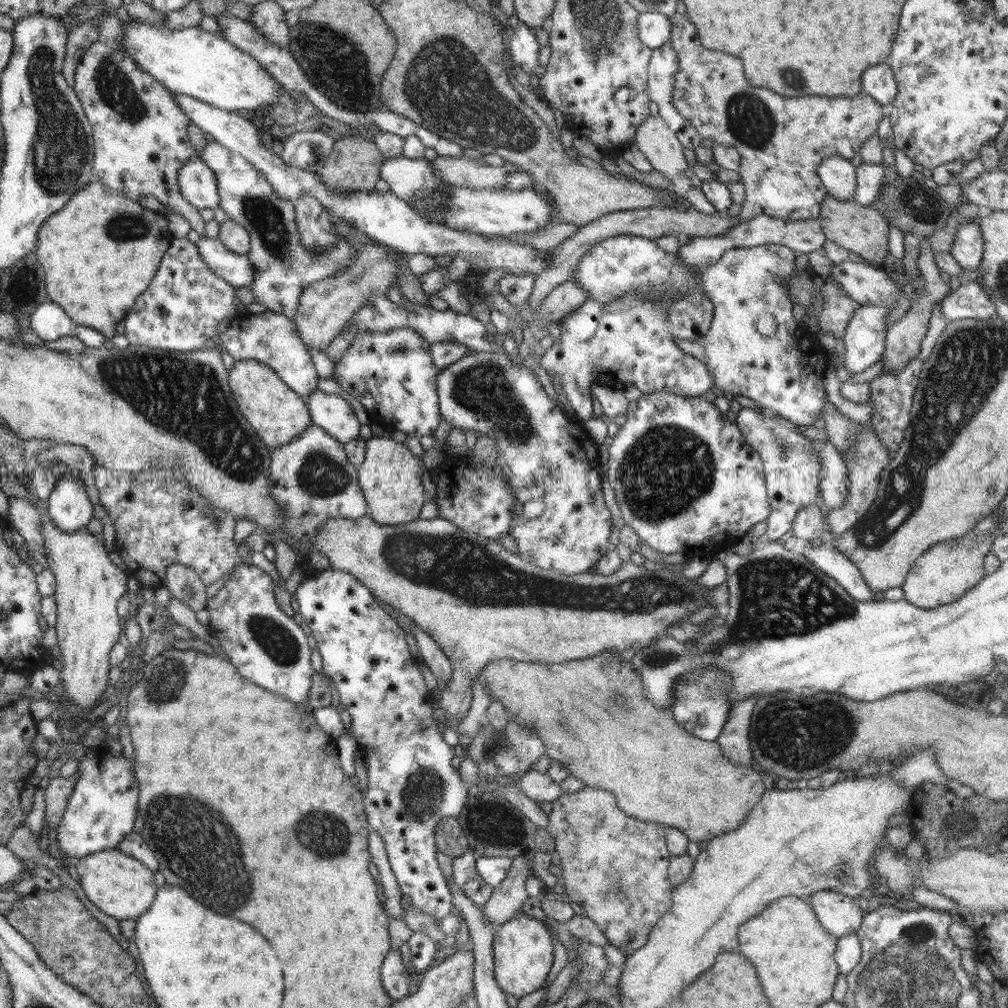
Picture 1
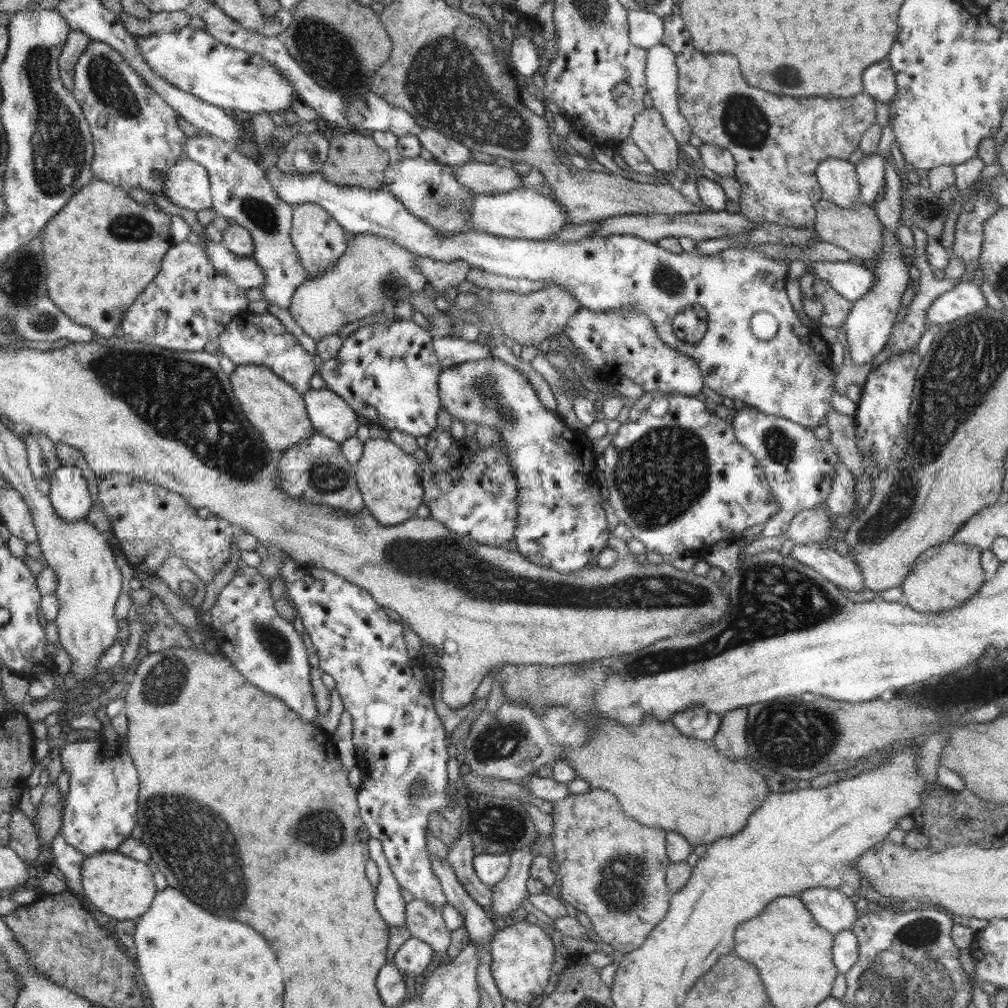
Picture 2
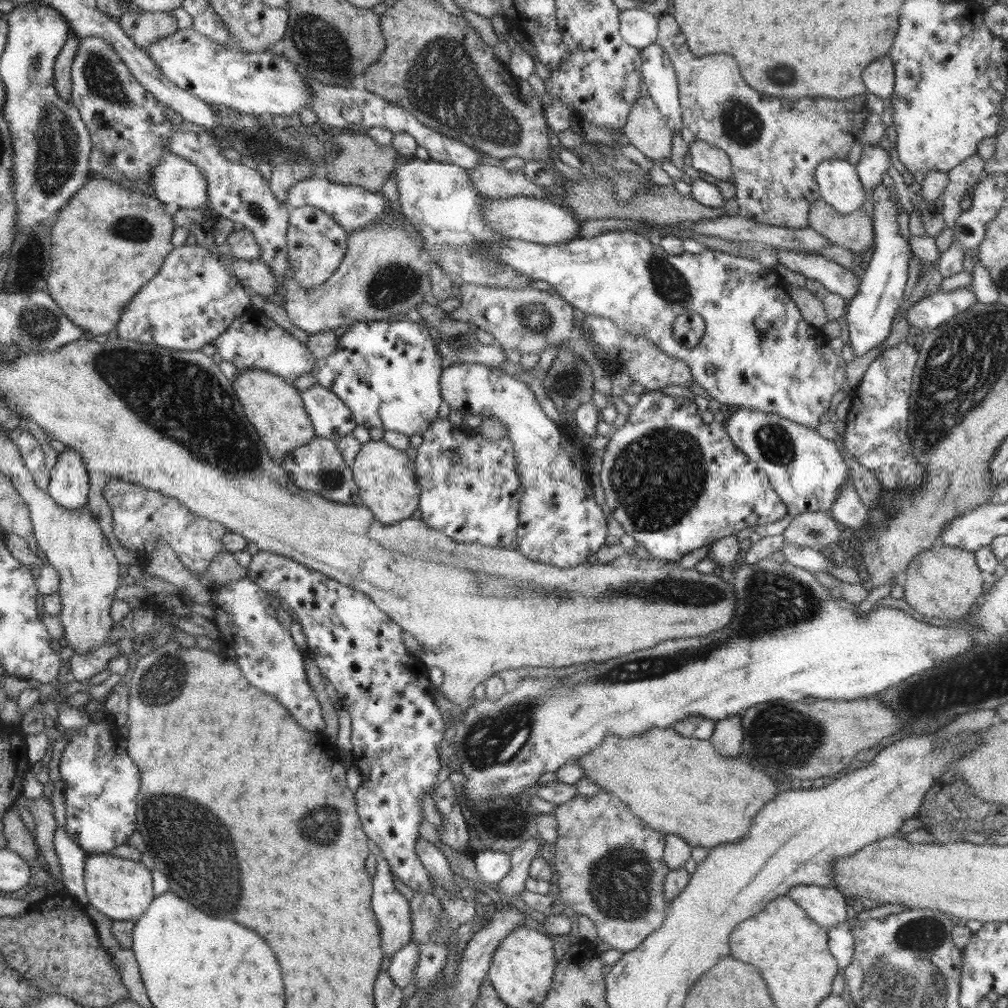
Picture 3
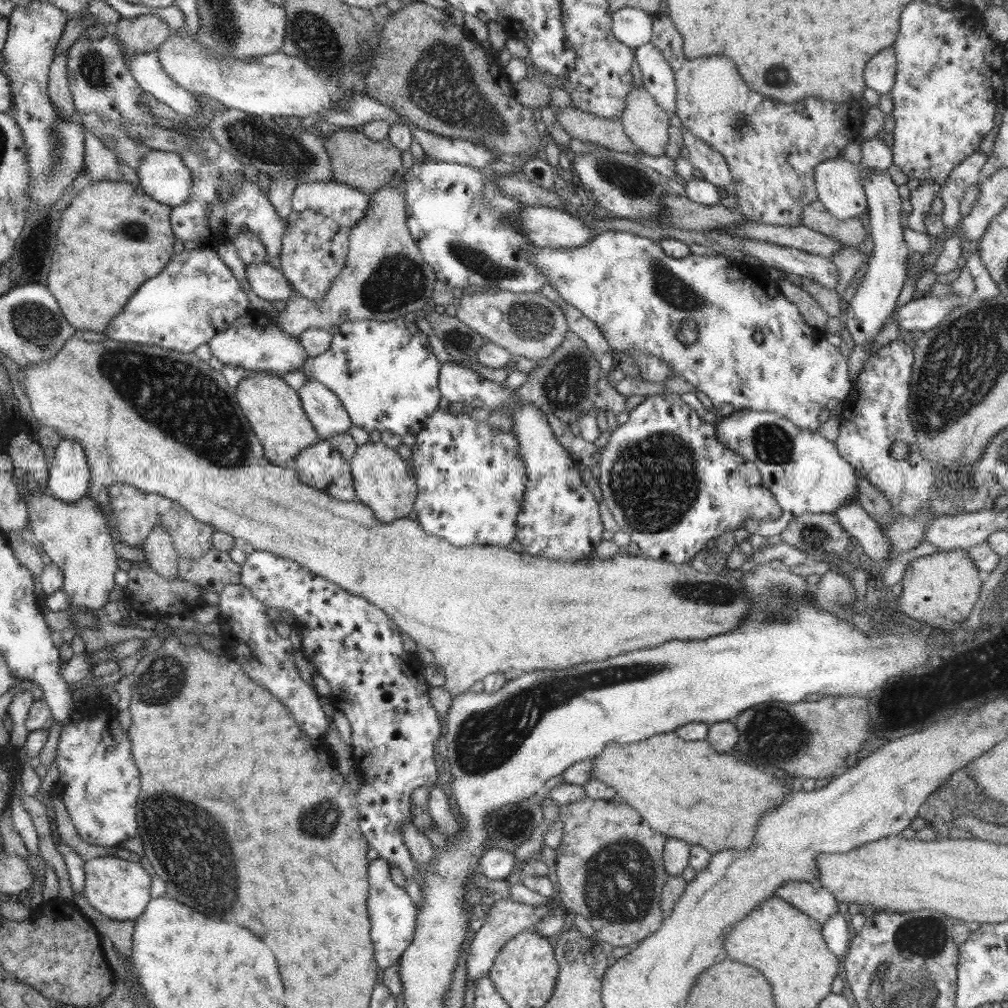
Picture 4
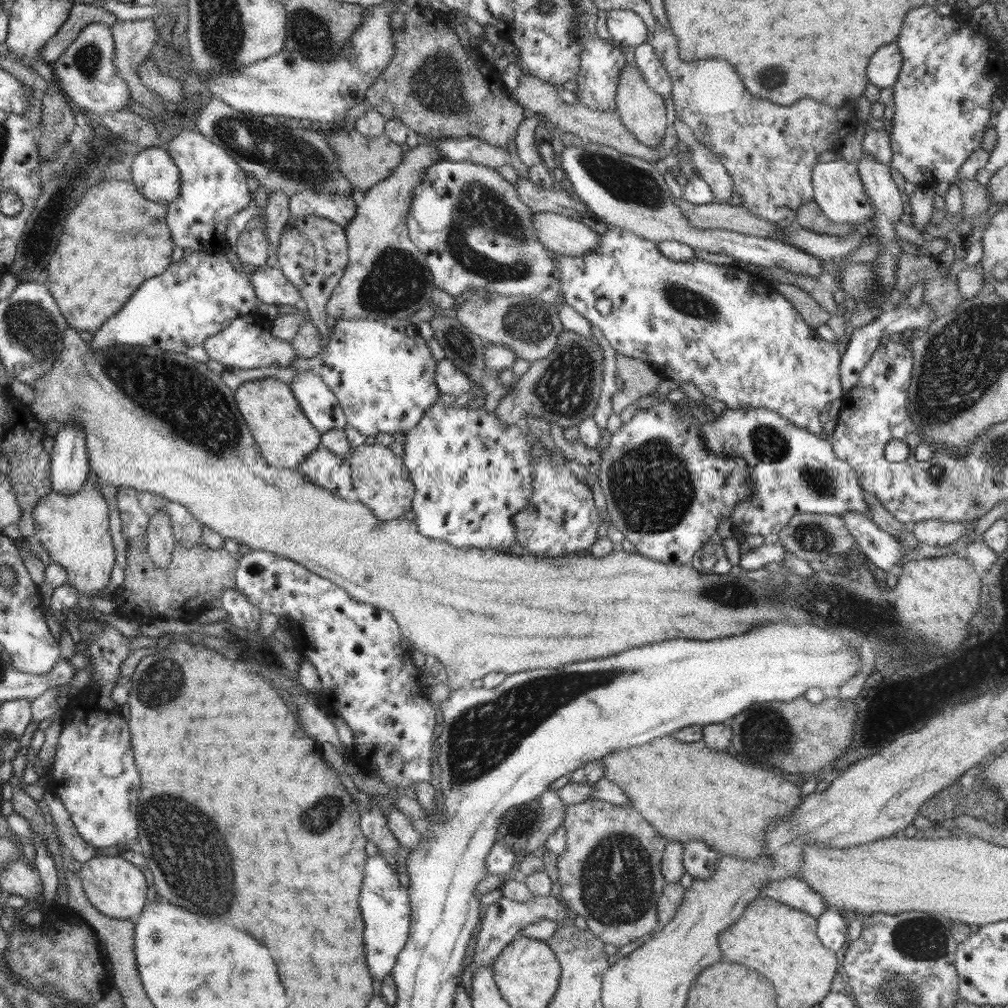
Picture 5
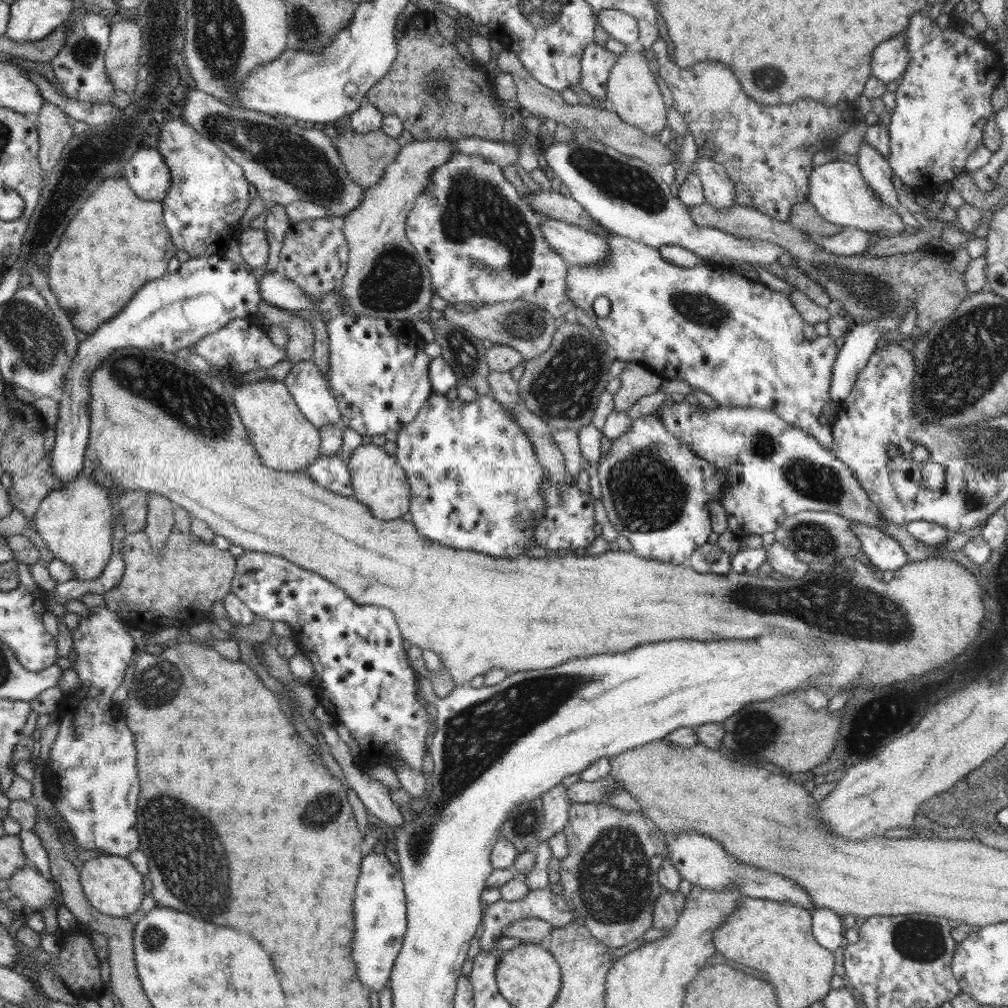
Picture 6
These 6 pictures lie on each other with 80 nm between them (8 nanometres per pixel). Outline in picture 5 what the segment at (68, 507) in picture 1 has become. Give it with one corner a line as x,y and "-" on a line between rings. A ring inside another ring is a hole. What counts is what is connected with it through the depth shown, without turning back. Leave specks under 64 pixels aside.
66,423
59,428
49,456
54,491
71,495
86,484
91,466
83,430
76,423

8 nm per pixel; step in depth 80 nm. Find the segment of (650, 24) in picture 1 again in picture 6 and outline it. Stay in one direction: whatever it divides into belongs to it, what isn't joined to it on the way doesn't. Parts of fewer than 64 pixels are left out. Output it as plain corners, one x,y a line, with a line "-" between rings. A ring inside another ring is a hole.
612,8
601,10
596,14
598,24
611,38
629,47
638,48
639,28
635,18
627,12

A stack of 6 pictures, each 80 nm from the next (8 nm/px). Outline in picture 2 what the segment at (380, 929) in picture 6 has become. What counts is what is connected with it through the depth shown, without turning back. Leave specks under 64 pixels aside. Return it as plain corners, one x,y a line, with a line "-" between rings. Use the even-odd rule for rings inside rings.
370,837
369,858
376,862
380,873
380,884
375,891
375,905
384,919
385,924
390,928
405,926
405,904
400,894
400,886
392,874
391,866
385,857
382,843

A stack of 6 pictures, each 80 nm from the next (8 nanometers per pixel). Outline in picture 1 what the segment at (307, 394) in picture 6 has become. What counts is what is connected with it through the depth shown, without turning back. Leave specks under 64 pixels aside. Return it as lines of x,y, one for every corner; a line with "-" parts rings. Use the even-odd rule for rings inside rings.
320,390
311,392
309,396
307,410
312,423
343,444
359,436
360,421
344,398

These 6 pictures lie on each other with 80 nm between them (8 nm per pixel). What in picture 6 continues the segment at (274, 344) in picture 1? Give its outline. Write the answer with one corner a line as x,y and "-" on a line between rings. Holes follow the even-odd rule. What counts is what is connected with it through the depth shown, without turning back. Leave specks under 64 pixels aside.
247,318
230,321
226,327
220,328
218,332
200,338
189,349
194,354
202,356
211,366
218,366
222,375
229,377
230,374
234,378
238,378
240,374
245,372
252,372
252,370
270,368
270,366
287,358
285,347
276,347
267,334

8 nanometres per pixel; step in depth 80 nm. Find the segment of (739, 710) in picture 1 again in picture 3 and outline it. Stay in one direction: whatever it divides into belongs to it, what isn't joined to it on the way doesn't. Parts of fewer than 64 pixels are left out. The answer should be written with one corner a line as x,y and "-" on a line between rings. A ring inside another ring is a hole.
740,714
715,721
715,729
709,739
720,755
741,756
742,740
744,740
741,722

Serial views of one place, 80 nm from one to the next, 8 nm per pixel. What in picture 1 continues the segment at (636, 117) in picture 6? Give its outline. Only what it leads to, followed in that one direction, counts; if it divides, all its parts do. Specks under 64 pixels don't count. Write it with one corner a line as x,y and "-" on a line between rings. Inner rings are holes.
650,115
637,126
635,144
653,168
666,178
684,176
683,172
688,168
682,151
684,146
660,115

